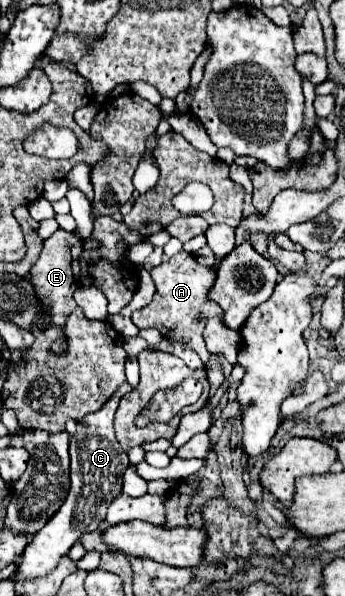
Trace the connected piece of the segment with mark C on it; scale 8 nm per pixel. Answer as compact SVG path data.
M124 381L100 411L88 413L84 415L84 419L78 421L78 431L74 437L70 437L70 459L72 459L70 493L62 503L62 507L50 517L46 527L40 529L34 535L32 543L24 549L22 559L18 563L20 577L38 577L38 575L50 573L52 567L58 565L58 561L70 551L70 547L78 541L82 533L96 531L100 527L100 523L104 521L108 503L112 503L112 499L122 493L122 475L128 469L130 461L114 437L112 421L114 421L114 413L120 397L124 397L130 391L132 391L132 385Z

